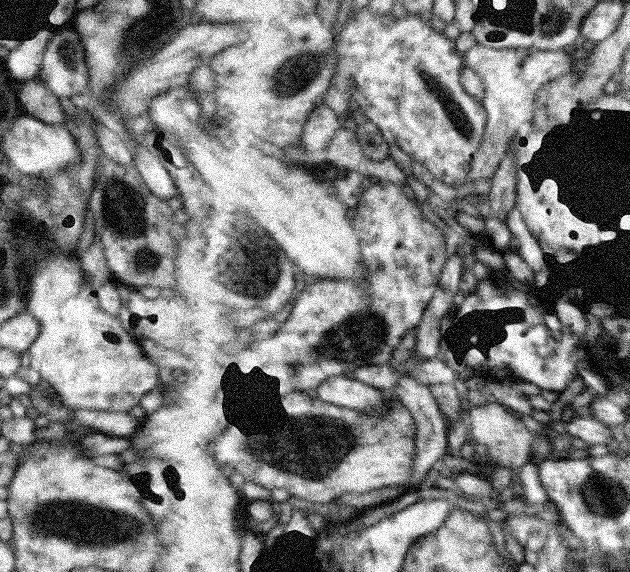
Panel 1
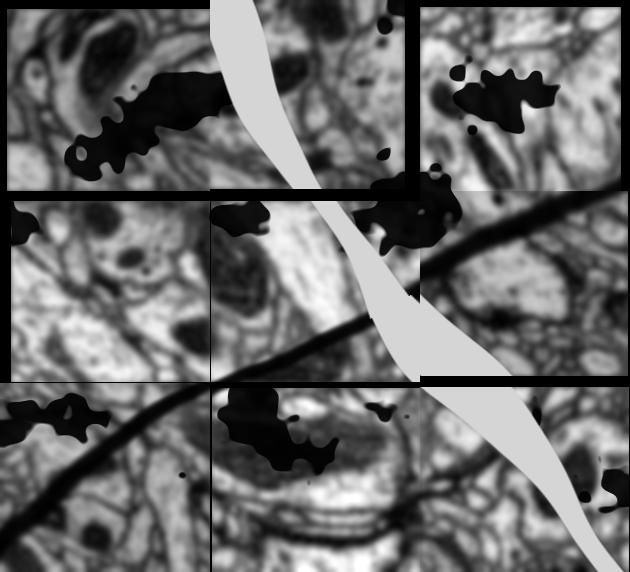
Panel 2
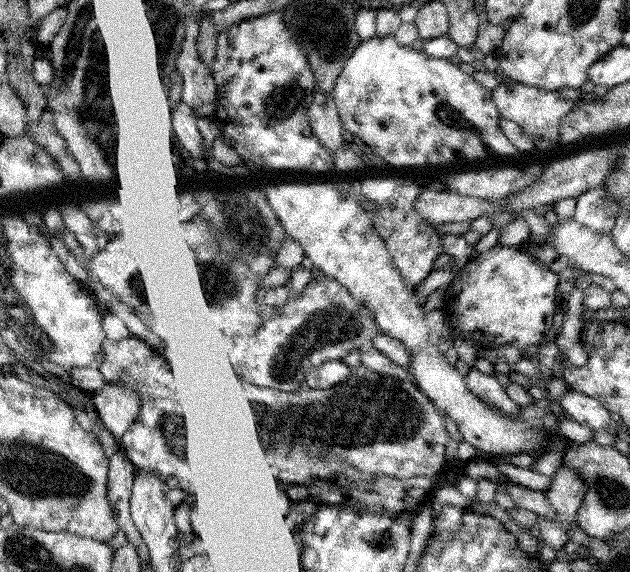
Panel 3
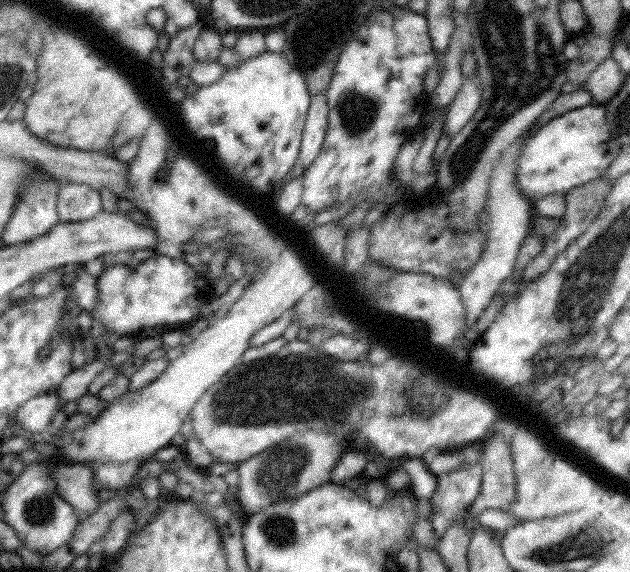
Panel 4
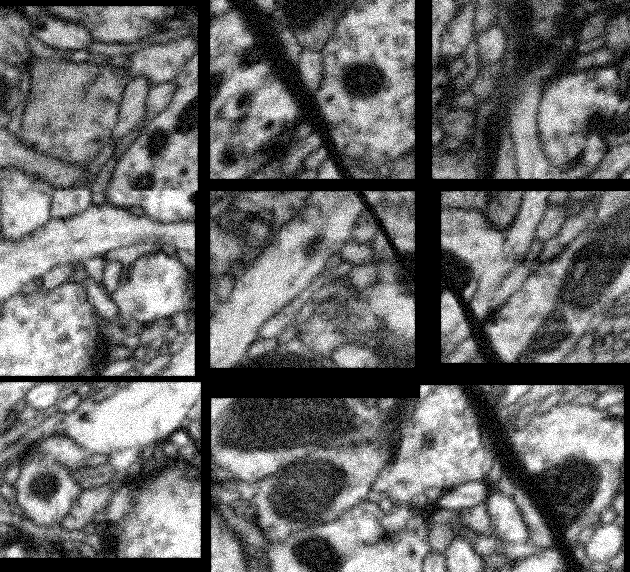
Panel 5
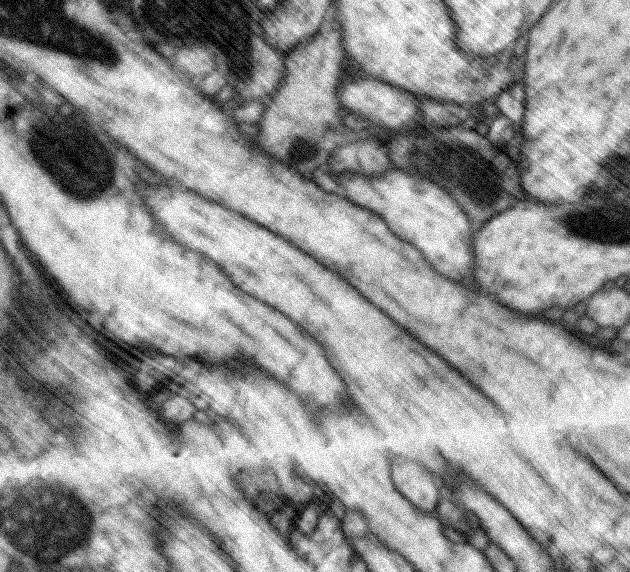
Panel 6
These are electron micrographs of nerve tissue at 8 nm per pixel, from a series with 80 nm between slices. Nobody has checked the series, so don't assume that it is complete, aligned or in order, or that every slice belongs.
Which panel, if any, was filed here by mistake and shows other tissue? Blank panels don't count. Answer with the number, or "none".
6

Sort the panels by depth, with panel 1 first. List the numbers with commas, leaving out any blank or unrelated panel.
1, 2, 3, 4, 5

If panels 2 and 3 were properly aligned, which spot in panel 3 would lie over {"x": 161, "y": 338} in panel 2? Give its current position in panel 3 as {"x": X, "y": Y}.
{"x": 111, "y": 287}

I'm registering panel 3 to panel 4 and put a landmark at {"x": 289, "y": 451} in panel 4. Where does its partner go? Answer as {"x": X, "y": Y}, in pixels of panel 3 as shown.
{"x": 368, "y": 470}

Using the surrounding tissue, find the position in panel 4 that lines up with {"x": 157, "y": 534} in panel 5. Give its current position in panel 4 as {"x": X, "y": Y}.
{"x": 149, "y": 557}

